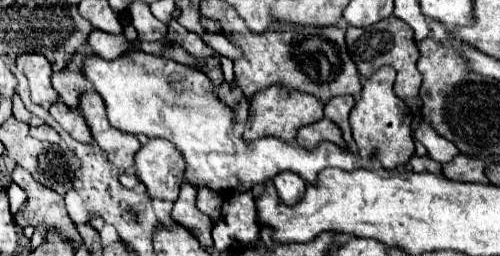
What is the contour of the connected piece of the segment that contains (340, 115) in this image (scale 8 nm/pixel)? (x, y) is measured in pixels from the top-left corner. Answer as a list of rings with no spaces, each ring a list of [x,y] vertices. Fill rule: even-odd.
[[[340,95],[340,97],[332,97],[324,105],[324,115],[342,129],[344,141],[348,143],[348,149],[356,149],[354,139],[352,139],[352,131],[350,131],[350,123],[348,123],[348,115],[350,115],[350,109],[354,107],[354,103],[356,101],[352,95]]]

